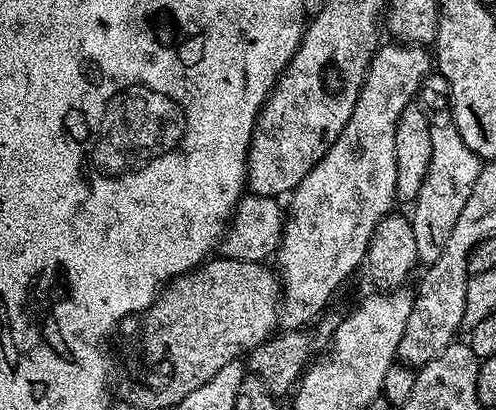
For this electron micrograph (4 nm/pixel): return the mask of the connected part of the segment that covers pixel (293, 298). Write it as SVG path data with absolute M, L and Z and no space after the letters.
M388 43L381 44L380 48L377 49L372 57L372 62L368 64L368 74L364 77L362 91L358 95L358 103L354 103L354 115L350 115L350 123L346 123L346 127L342 127L342 135L338 135L338 139L334 139L330 151L326 151L326 155L322 155L322 159L312 168L310 175L306 175L306 179L302 179L302 183L298 183L298 187L290 194L290 200L287 202L289 205L286 205L284 232L280 234L280 247L274 254L274 262L276 261L277 265L275 265L275 268L278 270L278 276L282 282L282 300L280 302L280 320L278 322L281 330L304 329L308 327L308 324L327 307L328 300L336 293L336 288L338 288L359 265L361 268L361 266L365 264L368 256L368 248L370 247L370 239L374 235L374 231L380 225L381 219L393 212L394 206L397 204L394 131L398 123L398 115L402 115L402 111L406 111L406 107L417 100L420 84L428 78L429 73L433 72L434 61L430 56L429 50L425 48L425 46L411 43L391 44L392 45L388 45Z

